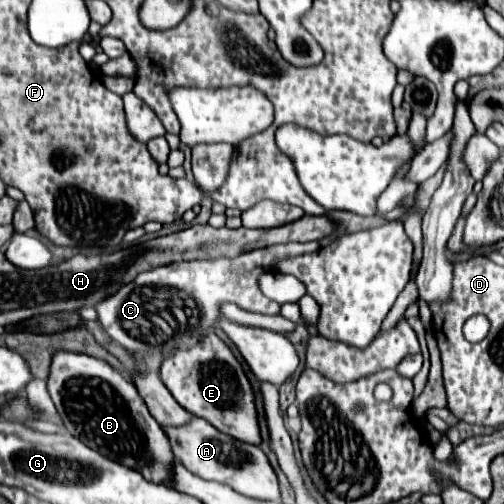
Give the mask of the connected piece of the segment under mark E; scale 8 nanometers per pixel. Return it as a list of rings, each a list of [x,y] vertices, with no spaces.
[[[208,331],[192,349],[178,349],[160,365],[160,379],[172,397],[192,415],[206,419],[218,431],[244,443],[260,443],[260,427],[256,419],[254,393],[238,359],[226,343]]]

